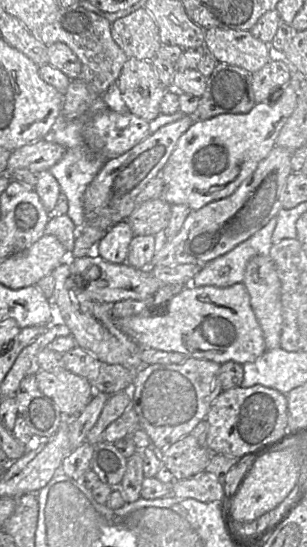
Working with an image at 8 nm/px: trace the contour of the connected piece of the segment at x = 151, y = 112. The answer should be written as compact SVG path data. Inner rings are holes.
M128 59L116 84L128 112L148 122L160 114L160 103L166 88L150 61Z

